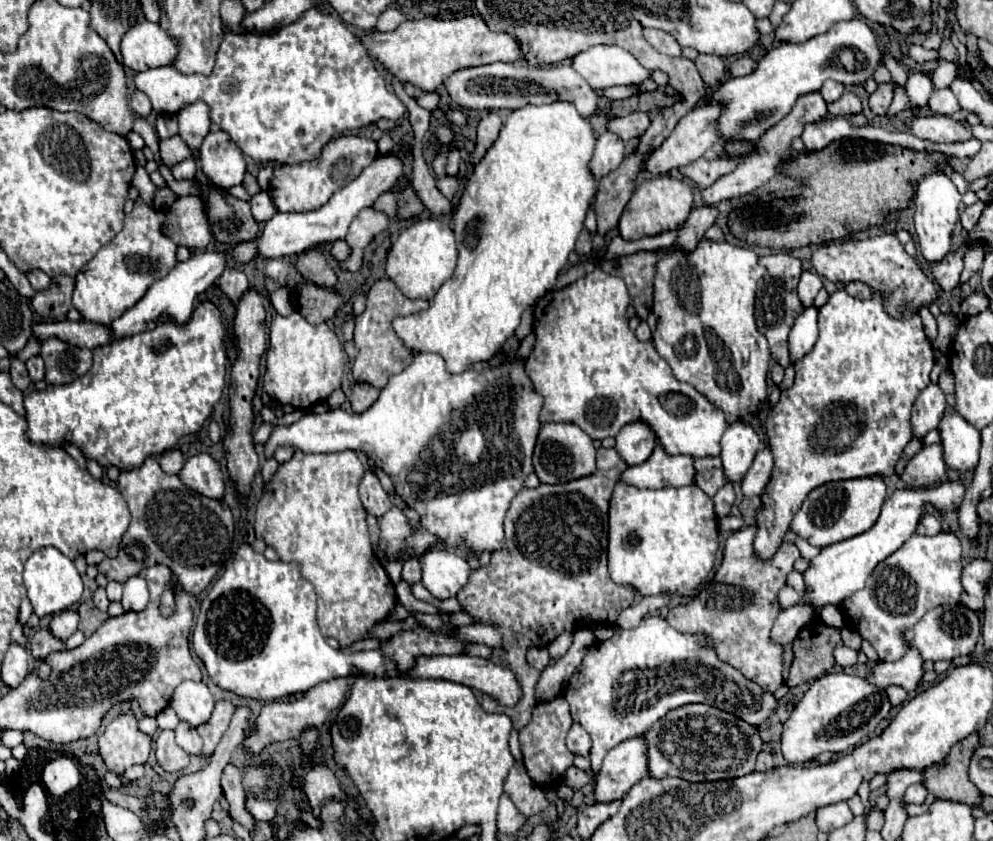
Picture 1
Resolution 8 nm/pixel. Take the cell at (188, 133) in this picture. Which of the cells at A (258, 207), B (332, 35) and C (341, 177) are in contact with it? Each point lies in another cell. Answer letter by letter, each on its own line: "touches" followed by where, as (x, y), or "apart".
A: apart
B: touches (204, 102)
C: apart

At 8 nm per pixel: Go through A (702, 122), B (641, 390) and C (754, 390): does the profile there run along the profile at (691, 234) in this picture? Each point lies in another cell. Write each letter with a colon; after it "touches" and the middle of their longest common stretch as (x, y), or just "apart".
A: apart
B: apart
C: touches (689, 250)

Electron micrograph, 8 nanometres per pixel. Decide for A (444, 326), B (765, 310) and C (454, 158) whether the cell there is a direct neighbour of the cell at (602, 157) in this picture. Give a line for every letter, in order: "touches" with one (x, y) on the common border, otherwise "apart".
A: touches (589, 161)
B: apart
C: apart

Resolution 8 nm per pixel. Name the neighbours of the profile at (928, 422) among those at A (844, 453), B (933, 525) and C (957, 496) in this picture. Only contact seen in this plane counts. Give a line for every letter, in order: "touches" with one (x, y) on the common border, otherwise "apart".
A: touches (913, 406)
B: apart
C: apart

